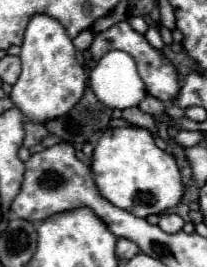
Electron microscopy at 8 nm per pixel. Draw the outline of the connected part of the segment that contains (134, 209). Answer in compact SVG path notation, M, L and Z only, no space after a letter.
M139 126L107 128L93 150L91 172L103 198L137 218L163 214L175 208L183 196L181 172L175 158L157 148L151 132Z

